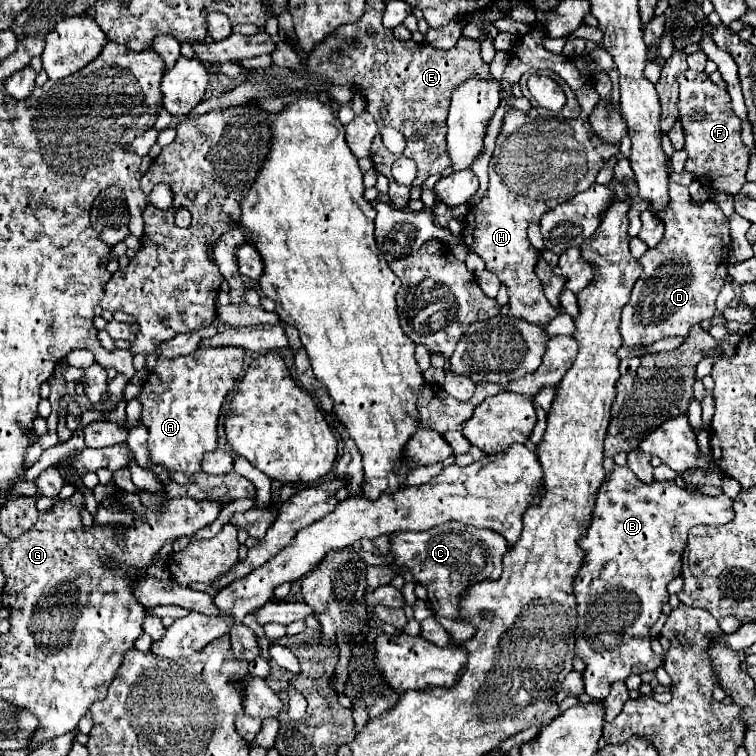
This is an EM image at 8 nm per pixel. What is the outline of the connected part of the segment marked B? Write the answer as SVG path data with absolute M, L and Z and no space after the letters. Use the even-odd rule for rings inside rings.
M615 466L613 474L603 480L595 496L591 524L585 536L577 540L577 544L585 550L585 558L573 582L579 614L579 624L575 632L575 652L587 664L587 668L583 670L583 680L587 684L585 692L589 696L605 698L613 682L627 680L631 674L641 676L643 672L653 672L657 666L661 666L661 656L657 656L651 650L649 632L661 614L661 606L669 598L667 584L681 572L681 558L687 534L697 524L723 526L729 520L733 520L731 504L733 500L725 494L713 498L699 492L687 492L675 482L655 482L647 486L641 480L637 480L637 476L633 476L633 472L627 466Z

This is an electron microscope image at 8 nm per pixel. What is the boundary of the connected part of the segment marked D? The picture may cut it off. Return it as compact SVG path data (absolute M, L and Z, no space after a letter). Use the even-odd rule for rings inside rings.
M671 182L669 196L671 206L661 214L665 236L639 258L643 274L621 314L621 338L627 348L649 346L665 338L687 338L689 328L713 318L715 298L725 286L731 244L729 218L713 200L695 204L687 186Z

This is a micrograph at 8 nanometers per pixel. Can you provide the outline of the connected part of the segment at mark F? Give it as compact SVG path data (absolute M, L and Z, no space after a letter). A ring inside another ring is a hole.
M685 70L685 72L681 72L677 82L679 82L677 110L679 110L679 122L683 124L683 130L685 130L685 150L689 154L685 170L691 172L693 178L697 182L701 182L703 186L711 186L711 190L725 192L725 194L739 192L743 188L743 184L745 184L745 172L747 172L747 164L749 164L749 154L747 154L747 150L745 150L745 146L741 142L741 122L735 116L735 112L731 110L729 92L715 86L709 80L707 72Z

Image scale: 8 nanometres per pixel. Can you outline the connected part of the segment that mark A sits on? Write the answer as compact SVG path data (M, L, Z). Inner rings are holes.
M199 348L193 354L179 358L157 358L157 366L149 372L143 392L139 400L143 404L141 420L149 428L149 460L151 464L165 466L167 472L183 472L197 474L201 472L201 460L205 452L213 452L217 448L217 420L221 414L221 406L233 386L239 380L243 366L243 350L241 348Z

